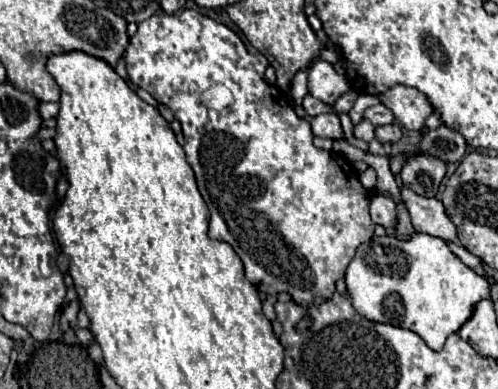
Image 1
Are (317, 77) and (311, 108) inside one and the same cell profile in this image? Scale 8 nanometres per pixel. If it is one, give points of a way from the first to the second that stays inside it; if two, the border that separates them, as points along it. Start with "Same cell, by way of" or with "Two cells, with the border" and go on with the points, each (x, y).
Two cells, with the border (308, 93), (310, 93), (314, 98), (317, 98), (318, 100), (324, 102), (324, 104), (329, 104), (330, 106), (334, 107)

